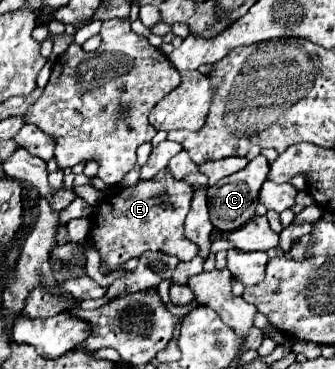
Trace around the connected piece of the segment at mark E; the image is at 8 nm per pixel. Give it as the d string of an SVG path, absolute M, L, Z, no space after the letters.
M162 169L152 179L140 179L134 187L124 187L112 193L106 201L104 217L92 217L90 243L102 257L102 267L116 271L132 257L140 257L144 251L164 251L176 255L180 261L190 261L198 255L196 243L184 235L184 219L190 209L194 189L168 175Z

